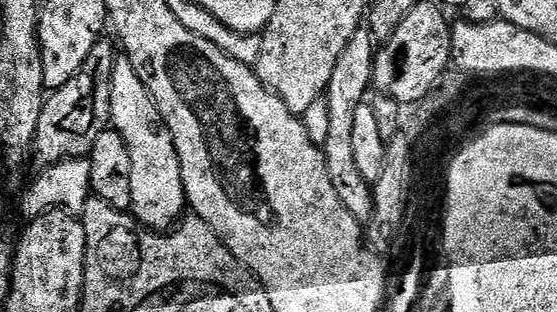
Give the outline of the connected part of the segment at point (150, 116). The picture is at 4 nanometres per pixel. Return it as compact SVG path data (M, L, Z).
M126 57L120 58L111 71L111 123L127 143L129 158L133 160L131 211L135 218L152 231L163 233L174 228L184 218L187 207L177 149L151 94L141 85L137 69Z

